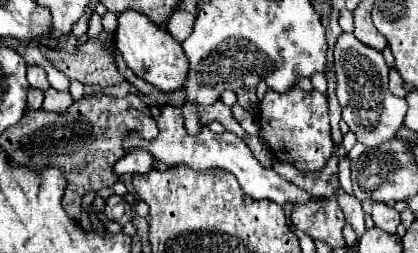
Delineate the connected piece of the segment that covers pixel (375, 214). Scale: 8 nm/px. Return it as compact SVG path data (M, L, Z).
M373 202L371 218L373 218L375 226L385 230L387 234L395 234L397 226L399 226L399 212L393 206L383 204L383 202Z

